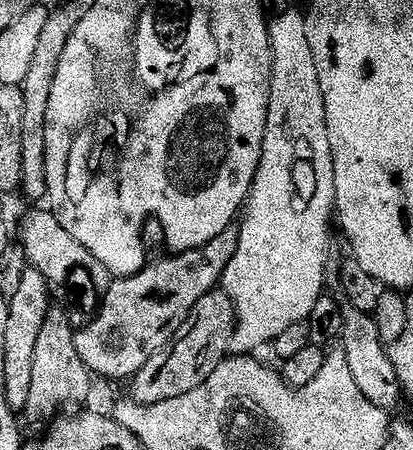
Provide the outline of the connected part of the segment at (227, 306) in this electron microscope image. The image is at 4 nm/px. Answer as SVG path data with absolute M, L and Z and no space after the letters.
M213 291L204 295L191 311L188 328L174 342L173 348L168 356L161 362L160 367L155 369L147 367L142 369L137 376L133 378L134 394L132 400L135 405L145 405L147 407L162 407L167 403L173 403L179 399L185 399L191 395L197 394L202 386L207 385L212 379L212 375L223 363L231 356L234 343L234 329L238 325L238 316L234 310L232 299L224 291Z

